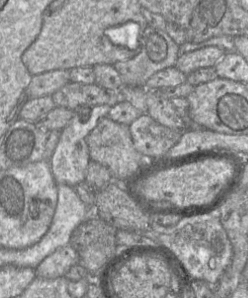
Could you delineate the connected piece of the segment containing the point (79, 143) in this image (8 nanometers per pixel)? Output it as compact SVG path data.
M112 94L112 100L109 103L96 105L87 109L78 109L79 111L93 111L94 117L88 121L87 117L78 118L78 111L68 122L68 124L60 131L58 143L53 154L48 160L51 167L51 172L57 184L64 184L70 187L75 187L77 184L85 181L87 167L91 161L86 138L89 133L97 126L100 119L107 117L111 107L118 101L118 95Z

